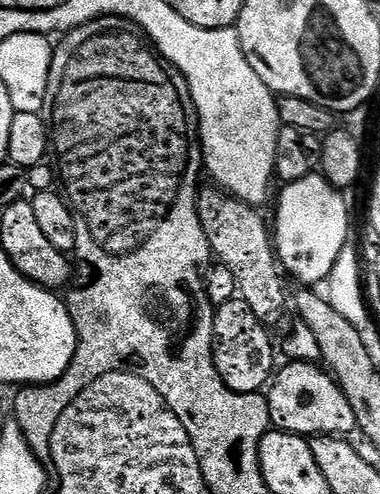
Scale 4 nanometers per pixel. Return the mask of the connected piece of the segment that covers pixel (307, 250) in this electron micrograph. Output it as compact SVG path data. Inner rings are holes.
M313 175L307 177L306 179L298 179L297 181L287 182L283 186L284 190L280 193L280 202L276 205L276 229L274 225L274 248L276 251L276 256L278 258L279 264L282 266L283 272L287 274L289 278L292 277L304 287L316 287L316 284L327 282L328 276L332 274L332 268L334 267L334 263L338 259L338 255L340 252L344 250L344 248L349 244L348 241L348 205L344 202L345 194L341 192L339 189L334 189L330 182L326 180L323 175Z

